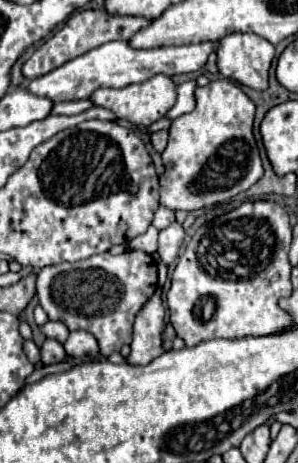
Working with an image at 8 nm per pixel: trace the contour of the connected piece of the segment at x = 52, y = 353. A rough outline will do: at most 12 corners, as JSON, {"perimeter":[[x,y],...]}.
{"perimeter":[[47,339],[41,347],[45,365],[67,357],[59,341]]}

